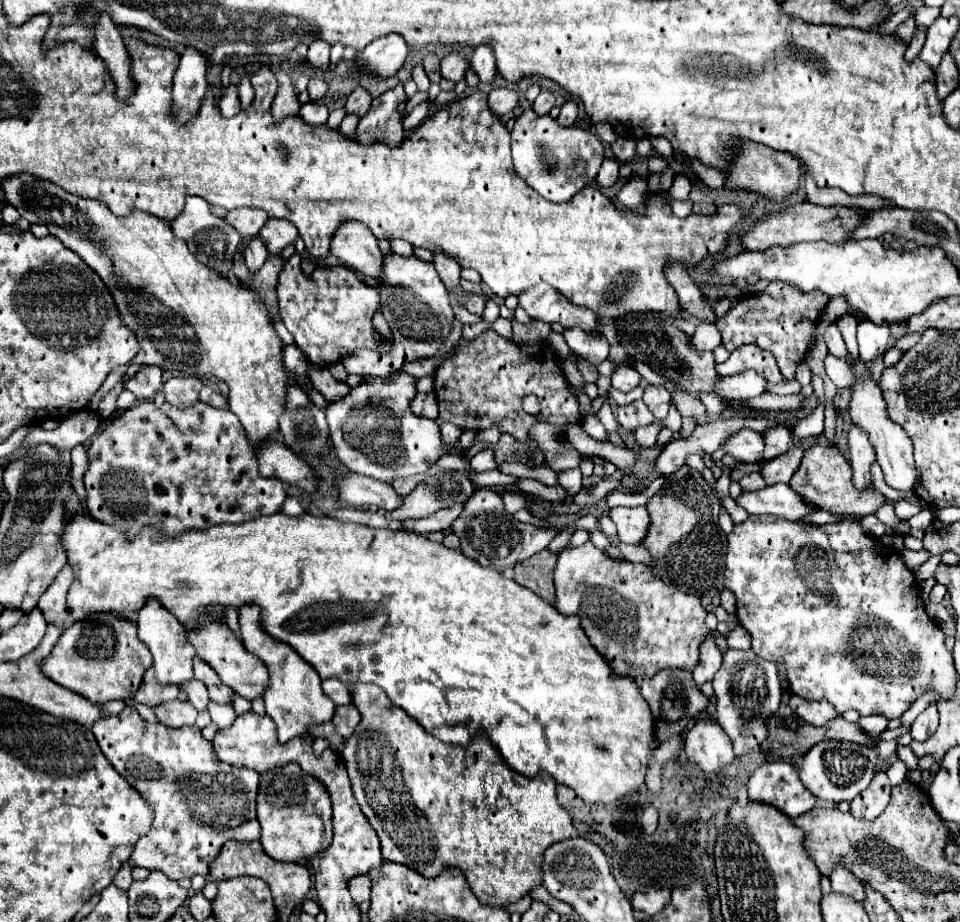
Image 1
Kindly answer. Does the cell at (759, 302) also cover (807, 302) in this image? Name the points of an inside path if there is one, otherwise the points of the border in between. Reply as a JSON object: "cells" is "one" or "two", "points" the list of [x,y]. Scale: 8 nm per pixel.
{"cells":"one","points":[[783,306]]}

